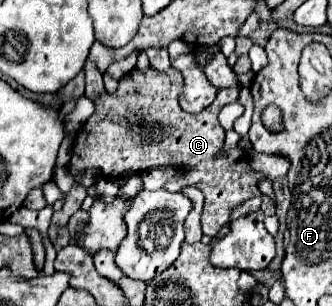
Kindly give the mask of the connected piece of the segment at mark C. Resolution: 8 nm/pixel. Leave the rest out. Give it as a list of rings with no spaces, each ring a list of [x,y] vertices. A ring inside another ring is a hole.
[[[88,61],[86,63],[86,95],[94,101],[96,111],[84,123],[74,139],[70,171],[80,173],[82,169],[100,169],[104,177],[120,177],[124,171],[144,171],[158,165],[172,165],[188,169],[186,177],[168,181],[164,189],[180,191],[184,185],[196,185],[204,193],[204,211],[202,211],[202,231],[208,237],[218,235],[218,231],[230,223],[232,209],[242,205],[246,199],[260,195],[256,183],[264,177],[258,171],[252,171],[248,161],[250,155],[236,149],[224,153],[224,129],[220,127],[218,113],[224,105],[238,99],[236,87],[220,89],[212,105],[196,115],[186,113],[178,99],[184,87],[182,75],[176,69],[168,73],[158,73],[156,69],[138,71],[132,69],[118,81],[116,93],[106,93],[100,71]]]

